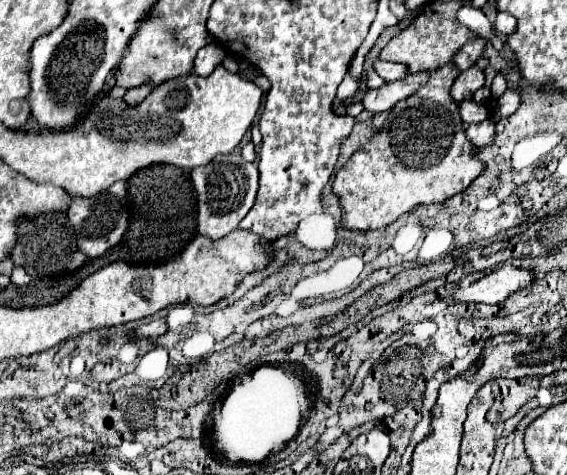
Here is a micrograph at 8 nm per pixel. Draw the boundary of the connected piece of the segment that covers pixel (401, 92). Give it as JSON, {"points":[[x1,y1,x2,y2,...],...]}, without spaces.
{"points":[[410,74,406,78,384,82,380,88,366,90,362,96,364,110,370,114,380,114,390,110,398,100,412,96,424,82,428,80,428,74]]}

